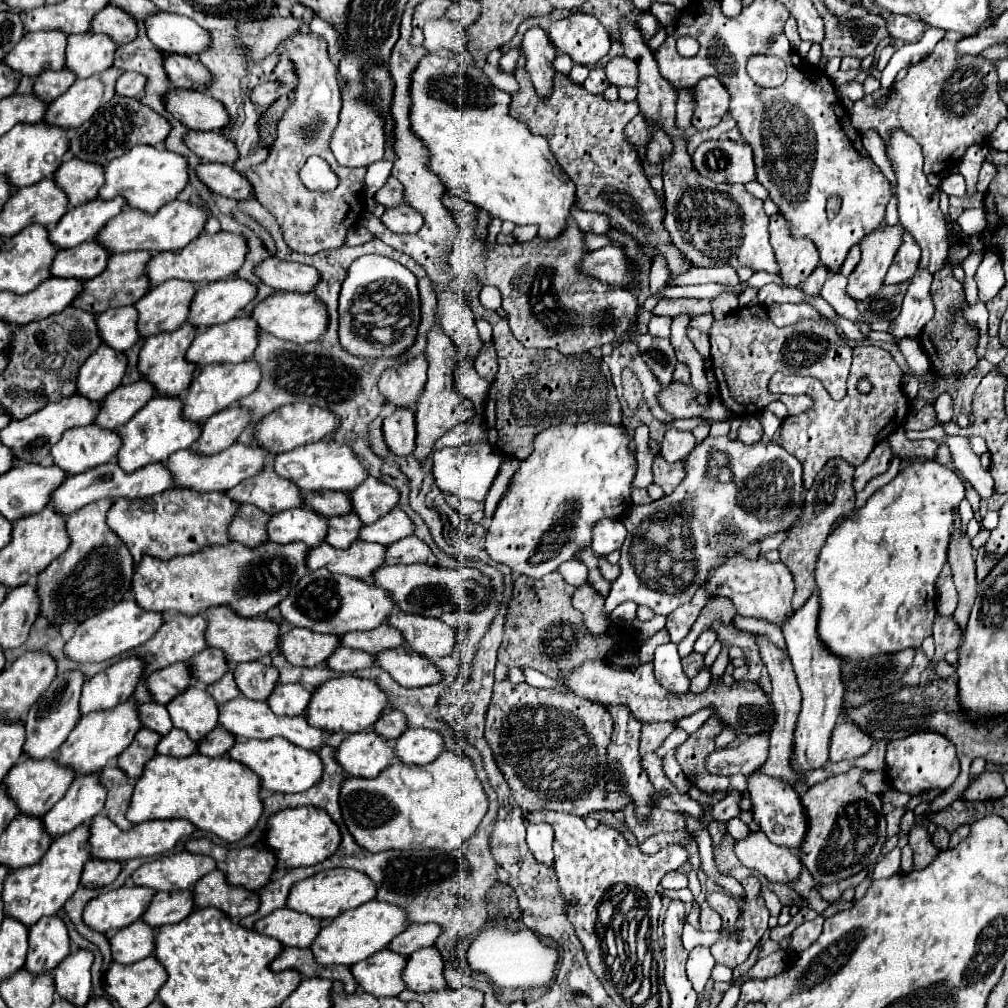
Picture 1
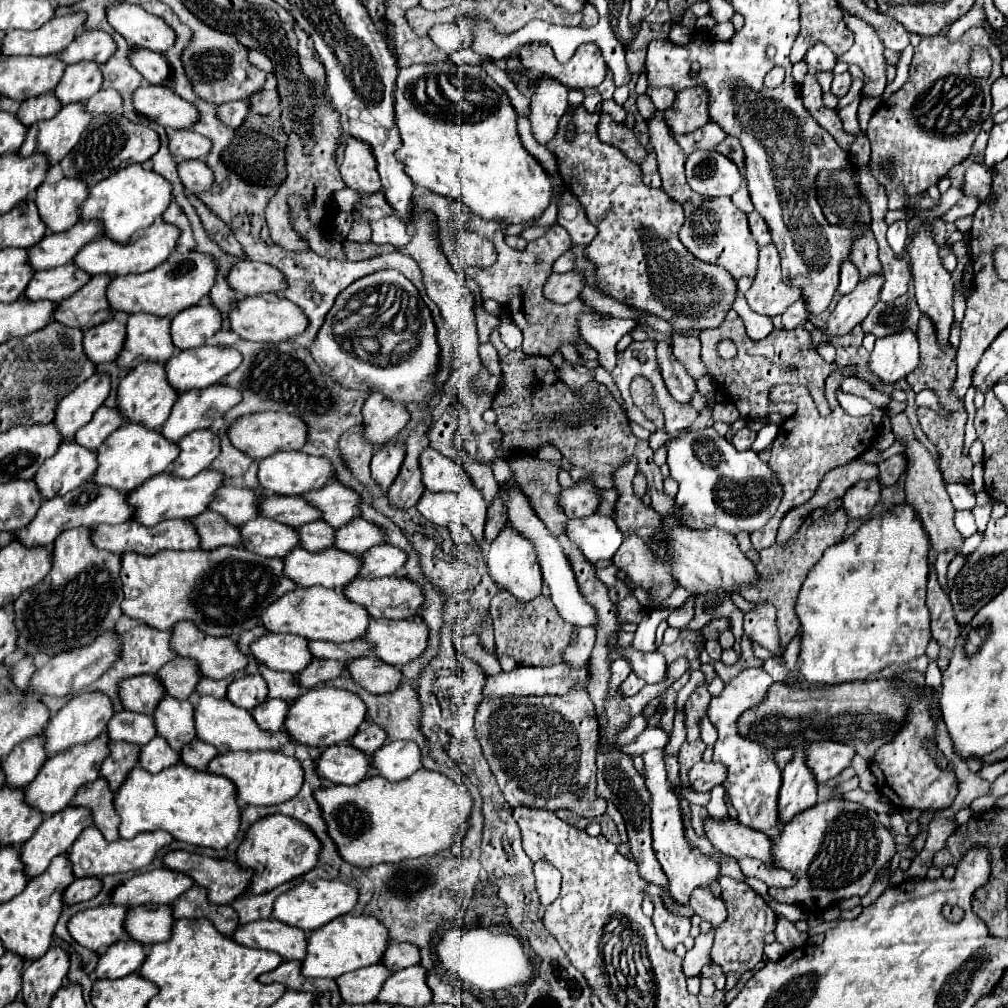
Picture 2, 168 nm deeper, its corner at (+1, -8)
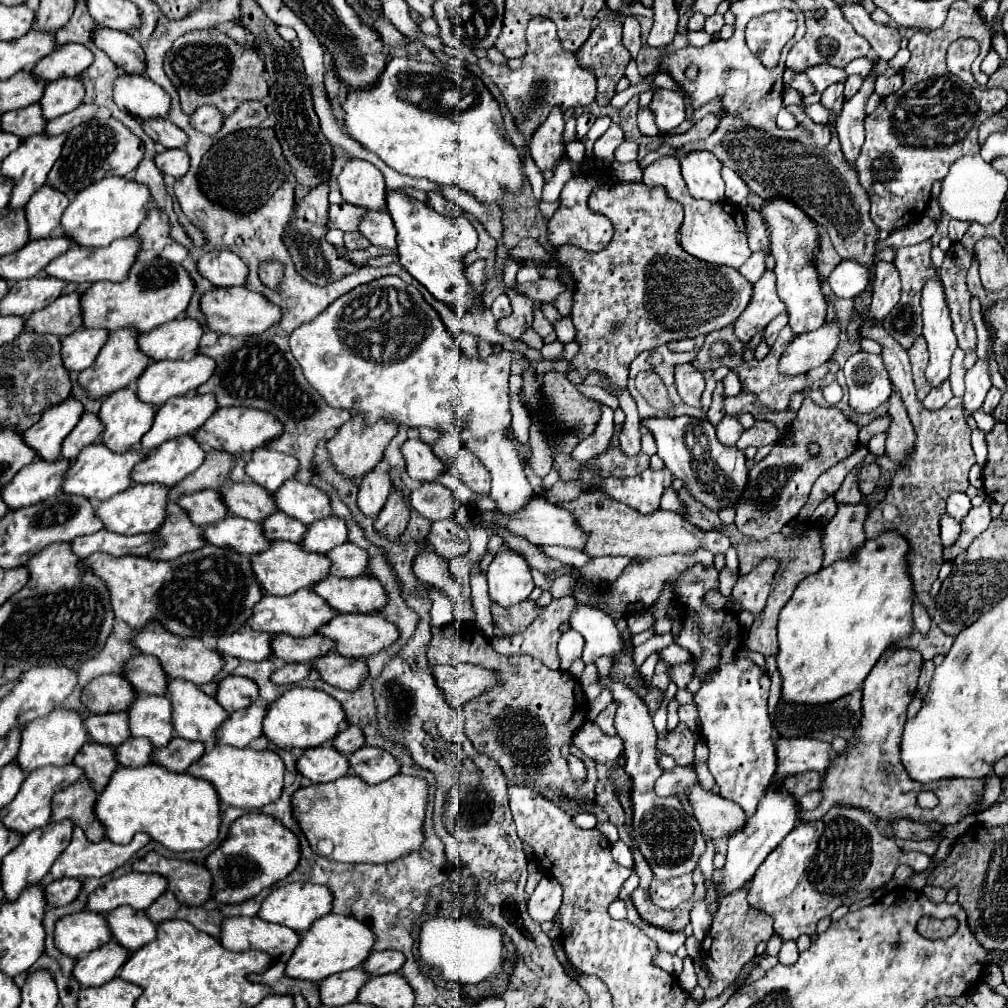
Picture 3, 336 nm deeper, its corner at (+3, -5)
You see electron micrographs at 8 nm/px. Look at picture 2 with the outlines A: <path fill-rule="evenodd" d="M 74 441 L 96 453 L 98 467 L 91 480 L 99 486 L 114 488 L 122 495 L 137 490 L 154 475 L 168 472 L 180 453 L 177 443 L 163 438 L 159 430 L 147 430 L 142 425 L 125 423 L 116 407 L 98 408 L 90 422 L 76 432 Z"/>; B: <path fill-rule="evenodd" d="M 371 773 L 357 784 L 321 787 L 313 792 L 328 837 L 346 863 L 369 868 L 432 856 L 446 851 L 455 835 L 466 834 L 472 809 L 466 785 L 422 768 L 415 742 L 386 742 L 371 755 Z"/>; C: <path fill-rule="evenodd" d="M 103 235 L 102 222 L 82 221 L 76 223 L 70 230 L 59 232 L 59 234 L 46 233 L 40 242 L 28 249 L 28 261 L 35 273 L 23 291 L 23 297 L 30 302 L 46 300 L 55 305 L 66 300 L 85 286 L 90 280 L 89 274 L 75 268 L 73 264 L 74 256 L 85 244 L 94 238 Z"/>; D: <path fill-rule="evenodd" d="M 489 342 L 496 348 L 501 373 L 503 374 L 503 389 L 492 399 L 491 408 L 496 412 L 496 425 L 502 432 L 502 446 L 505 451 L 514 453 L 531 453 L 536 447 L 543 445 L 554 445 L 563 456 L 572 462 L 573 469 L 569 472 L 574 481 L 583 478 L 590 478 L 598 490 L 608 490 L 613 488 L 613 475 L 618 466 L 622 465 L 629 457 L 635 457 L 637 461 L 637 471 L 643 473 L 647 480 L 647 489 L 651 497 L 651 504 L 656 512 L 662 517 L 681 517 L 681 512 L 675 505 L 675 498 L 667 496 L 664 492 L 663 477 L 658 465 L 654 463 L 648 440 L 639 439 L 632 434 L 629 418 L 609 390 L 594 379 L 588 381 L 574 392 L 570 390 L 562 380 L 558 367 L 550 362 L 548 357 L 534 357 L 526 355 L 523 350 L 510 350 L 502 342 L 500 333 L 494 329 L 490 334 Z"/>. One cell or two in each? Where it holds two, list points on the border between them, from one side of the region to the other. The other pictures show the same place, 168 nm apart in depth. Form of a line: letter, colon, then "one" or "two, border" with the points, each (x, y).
A: two, border (125, 423), (122, 423), (95, 451)
B: two, border (422, 768), (397, 781), (389, 781), (381, 775), (372, 774)
C: two, border (72, 262), (53, 267), (35, 272)
D: one

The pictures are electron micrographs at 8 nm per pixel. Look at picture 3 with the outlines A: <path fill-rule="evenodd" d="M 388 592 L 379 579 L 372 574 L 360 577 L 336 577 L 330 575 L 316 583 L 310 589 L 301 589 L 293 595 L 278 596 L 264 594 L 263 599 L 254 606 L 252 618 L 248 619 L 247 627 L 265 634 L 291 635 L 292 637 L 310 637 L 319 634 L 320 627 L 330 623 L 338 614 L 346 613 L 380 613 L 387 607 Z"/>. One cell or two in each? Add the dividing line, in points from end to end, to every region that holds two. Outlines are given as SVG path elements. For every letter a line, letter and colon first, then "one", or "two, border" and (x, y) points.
A: two, border (311, 589), (325, 601), (339, 613)

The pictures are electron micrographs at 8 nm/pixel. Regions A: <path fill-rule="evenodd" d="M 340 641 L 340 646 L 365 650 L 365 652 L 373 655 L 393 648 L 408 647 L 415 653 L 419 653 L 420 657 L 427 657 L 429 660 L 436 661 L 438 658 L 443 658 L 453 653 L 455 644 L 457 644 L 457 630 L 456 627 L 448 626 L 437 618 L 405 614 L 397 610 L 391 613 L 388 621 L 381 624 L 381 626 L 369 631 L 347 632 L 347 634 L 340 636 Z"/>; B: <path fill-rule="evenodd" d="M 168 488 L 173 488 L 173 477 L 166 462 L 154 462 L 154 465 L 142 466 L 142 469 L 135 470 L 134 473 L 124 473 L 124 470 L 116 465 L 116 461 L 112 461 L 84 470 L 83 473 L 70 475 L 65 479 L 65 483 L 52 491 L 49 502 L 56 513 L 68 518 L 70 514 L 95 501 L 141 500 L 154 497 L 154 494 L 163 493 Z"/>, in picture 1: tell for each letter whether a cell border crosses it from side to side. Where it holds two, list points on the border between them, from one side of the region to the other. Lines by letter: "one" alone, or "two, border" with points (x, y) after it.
A: two, border (388, 621), (389, 624), (399, 631), (408, 646)
B: one

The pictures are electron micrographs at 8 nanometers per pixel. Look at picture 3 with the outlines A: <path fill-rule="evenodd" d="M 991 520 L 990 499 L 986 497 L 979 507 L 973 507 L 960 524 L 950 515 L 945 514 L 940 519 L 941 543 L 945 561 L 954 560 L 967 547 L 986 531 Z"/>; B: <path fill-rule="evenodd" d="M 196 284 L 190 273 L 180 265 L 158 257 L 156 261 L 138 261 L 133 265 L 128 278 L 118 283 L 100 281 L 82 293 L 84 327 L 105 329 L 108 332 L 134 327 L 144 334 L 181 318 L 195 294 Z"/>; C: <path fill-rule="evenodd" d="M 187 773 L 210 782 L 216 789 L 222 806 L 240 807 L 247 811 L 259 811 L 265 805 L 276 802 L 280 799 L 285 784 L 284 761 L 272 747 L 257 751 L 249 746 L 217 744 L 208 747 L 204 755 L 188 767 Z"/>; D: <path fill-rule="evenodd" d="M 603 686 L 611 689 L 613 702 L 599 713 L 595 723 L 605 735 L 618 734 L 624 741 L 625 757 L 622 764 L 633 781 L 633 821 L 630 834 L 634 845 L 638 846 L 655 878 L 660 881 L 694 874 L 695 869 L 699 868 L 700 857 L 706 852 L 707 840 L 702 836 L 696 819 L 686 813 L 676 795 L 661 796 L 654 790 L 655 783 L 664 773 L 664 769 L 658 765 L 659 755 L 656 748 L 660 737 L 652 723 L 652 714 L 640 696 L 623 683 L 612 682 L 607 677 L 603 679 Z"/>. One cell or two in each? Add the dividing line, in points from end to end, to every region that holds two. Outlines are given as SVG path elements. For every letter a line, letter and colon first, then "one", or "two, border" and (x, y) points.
A: two, border (961, 524), (957, 539), (950, 546), (943, 548)
B: one
C: one
D: two, border (613, 700), (616, 702), (613, 723), (617, 733)

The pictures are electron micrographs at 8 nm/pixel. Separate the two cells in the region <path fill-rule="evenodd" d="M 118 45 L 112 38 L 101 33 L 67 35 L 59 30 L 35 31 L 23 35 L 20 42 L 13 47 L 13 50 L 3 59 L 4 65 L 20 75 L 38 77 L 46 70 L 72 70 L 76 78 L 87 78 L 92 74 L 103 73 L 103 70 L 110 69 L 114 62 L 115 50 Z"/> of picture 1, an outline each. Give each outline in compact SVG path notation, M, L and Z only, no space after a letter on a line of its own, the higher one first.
M59 30L26 32L2 59L4 65L27 77L38 77L46 70L64 70L67 41L68 35Z
M101 33L68 35L65 66L78 79L103 73L113 65L117 47L112 38Z

